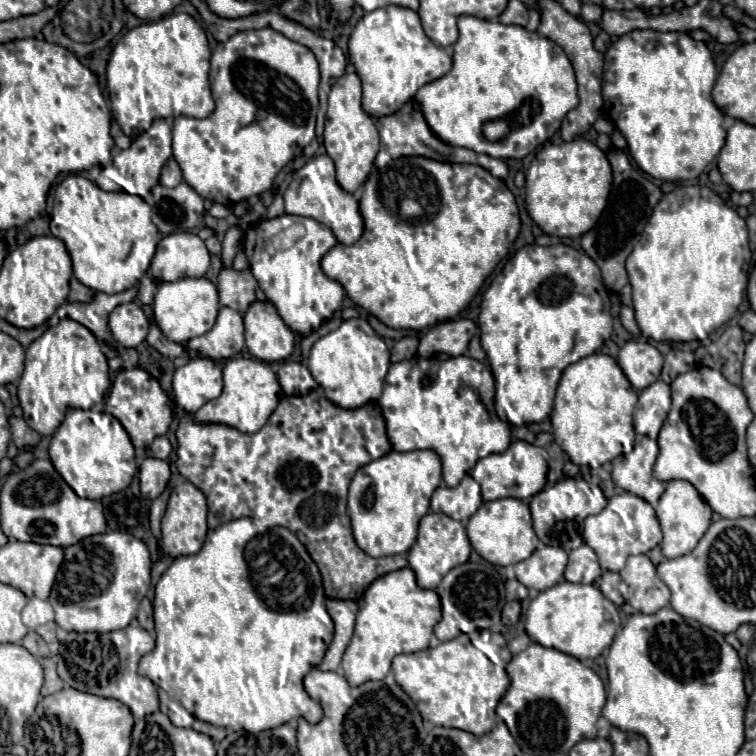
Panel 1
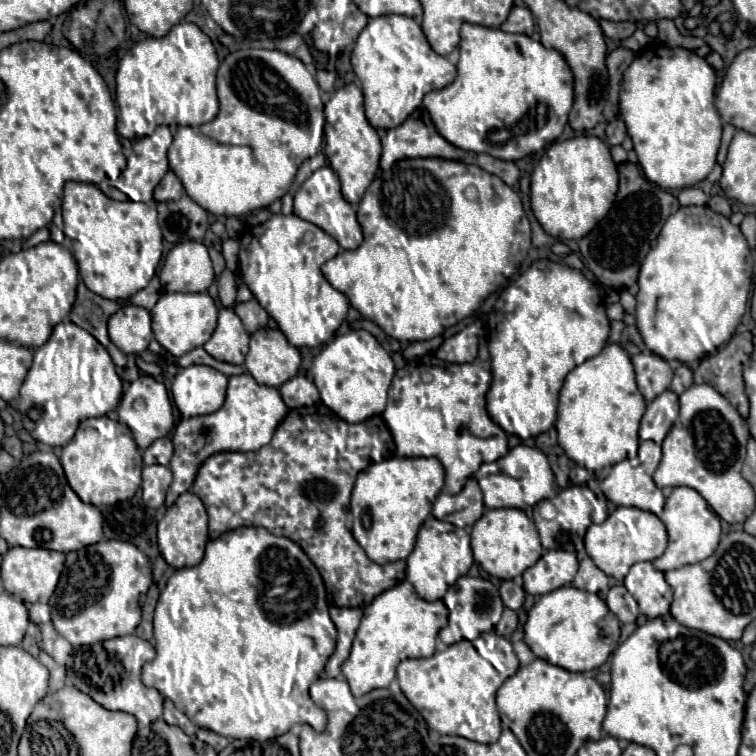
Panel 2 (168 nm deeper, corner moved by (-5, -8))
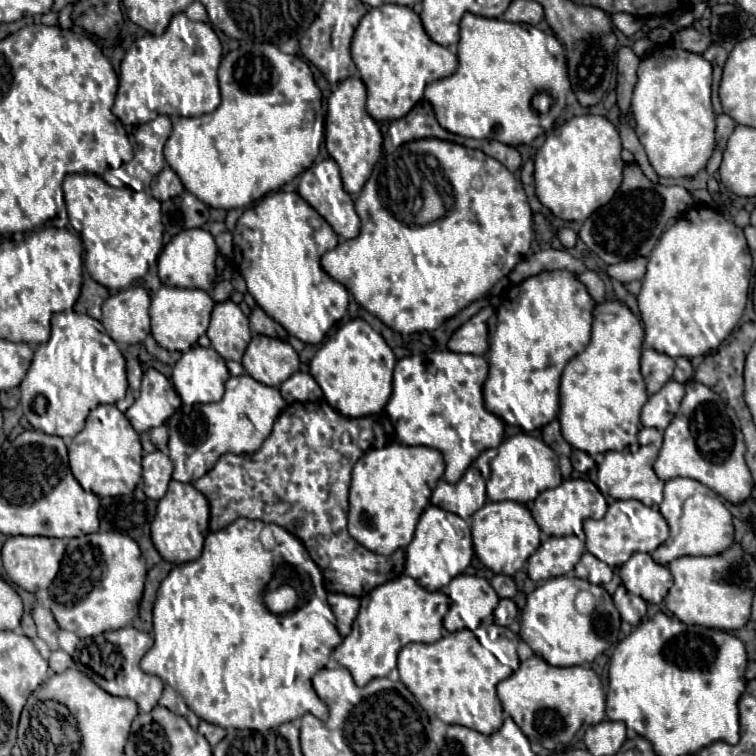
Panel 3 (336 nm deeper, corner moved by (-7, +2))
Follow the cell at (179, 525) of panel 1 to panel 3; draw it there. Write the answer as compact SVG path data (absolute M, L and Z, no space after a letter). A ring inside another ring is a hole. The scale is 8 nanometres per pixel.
M169 482L167 494L157 502L157 512L151 522L151 540L157 552L173 564L183 564L199 558L205 536L209 534L209 502L193 486L183 482Z

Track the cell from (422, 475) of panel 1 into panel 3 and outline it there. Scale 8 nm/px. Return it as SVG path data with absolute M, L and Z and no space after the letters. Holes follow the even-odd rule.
M387 444L379 450L369 450L369 454L365 452L353 468L347 516L349 534L375 554L389 556L397 548L405 548L443 472L445 462L435 448Z

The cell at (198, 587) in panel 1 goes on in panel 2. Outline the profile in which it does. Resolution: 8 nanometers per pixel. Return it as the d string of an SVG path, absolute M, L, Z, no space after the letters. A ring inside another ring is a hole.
M235 528L207 542L205 558L199 566L175 570L155 608L153 626L157 656L143 668L145 686L153 686L165 698L173 700L173 704L199 728L207 728L231 740L265 742L289 732L293 724L309 724L315 732L323 732L327 726L325 710L309 696L309 686L323 672L337 639L322 590L324 583L321 584L319 578L312 582L316 589L321 589L313 604L313 620L281 620L281 624L277 624L265 616L257 602L255 584L259 582L257 560L261 552L263 546L259 544L257 528Z

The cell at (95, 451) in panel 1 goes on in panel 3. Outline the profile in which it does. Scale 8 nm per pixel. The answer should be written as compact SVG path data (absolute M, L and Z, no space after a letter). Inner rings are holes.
M99 404L91 410L85 428L69 440L69 466L83 490L93 492L98 497L128 495L135 490L141 480L141 458L143 448L139 434L131 430L125 414L115 404Z

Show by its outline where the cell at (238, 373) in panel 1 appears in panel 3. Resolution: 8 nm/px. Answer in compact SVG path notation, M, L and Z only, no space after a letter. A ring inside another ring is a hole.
M243 374L243 376L231 376L225 384L225 394L219 402L211 402L211 404L197 404L197 406L181 406L179 410L175 410L175 414L167 420L169 426L169 458L175 464L175 472L173 472L173 480L179 482L195 482L201 476L205 476L215 462L219 460L219 456L231 452L231 454L245 454L245 452L257 452L263 444L263 440L271 434L273 430L273 422L279 416L279 412L285 408L285 402L279 394L277 388L259 384L257 380L253 380L251 376Z

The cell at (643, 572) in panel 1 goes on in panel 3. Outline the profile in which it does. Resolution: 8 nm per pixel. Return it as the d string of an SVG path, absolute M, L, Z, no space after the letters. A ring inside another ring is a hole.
M633 554L619 568L619 576L629 592L639 594L649 604L663 602L673 584L669 568L655 564L649 554Z

